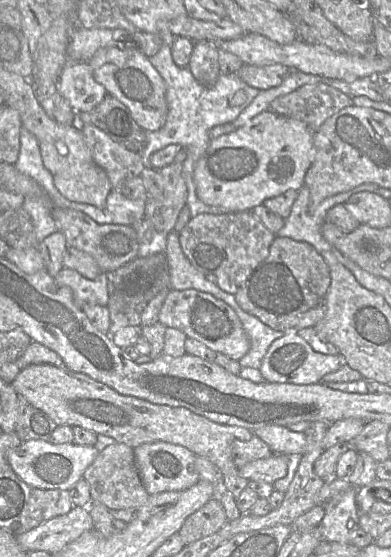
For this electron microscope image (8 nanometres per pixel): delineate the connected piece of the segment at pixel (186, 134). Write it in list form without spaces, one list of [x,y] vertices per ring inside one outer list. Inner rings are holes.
[[[163,42],[159,51],[154,56],[148,57],[148,59],[165,82],[168,113],[162,128],[157,131],[146,132],[147,145],[141,153],[146,166],[150,166],[149,159],[154,152],[171,144],[182,146],[187,152],[187,157],[182,164],[182,173],[187,185],[188,196],[186,204],[190,209],[191,218],[202,213],[214,215],[229,213],[224,208],[204,204],[198,198],[194,183],[194,168],[209,144],[210,130],[219,125],[232,123],[251,104],[260,90],[246,84],[237,74],[225,75],[221,73],[213,86],[203,86],[194,78],[188,67],[179,67],[174,63],[172,44],[167,42]],[[240,90],[246,94],[245,102],[231,106],[230,99]]]

